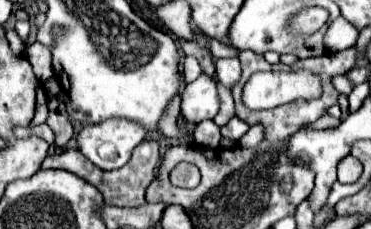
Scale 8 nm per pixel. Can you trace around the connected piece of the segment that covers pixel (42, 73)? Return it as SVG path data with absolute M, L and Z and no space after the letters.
M34 43L28 47L26 57L28 57L30 65L34 67L34 75L40 81L46 81L52 77L52 55L50 55L48 47L44 47L42 43Z

